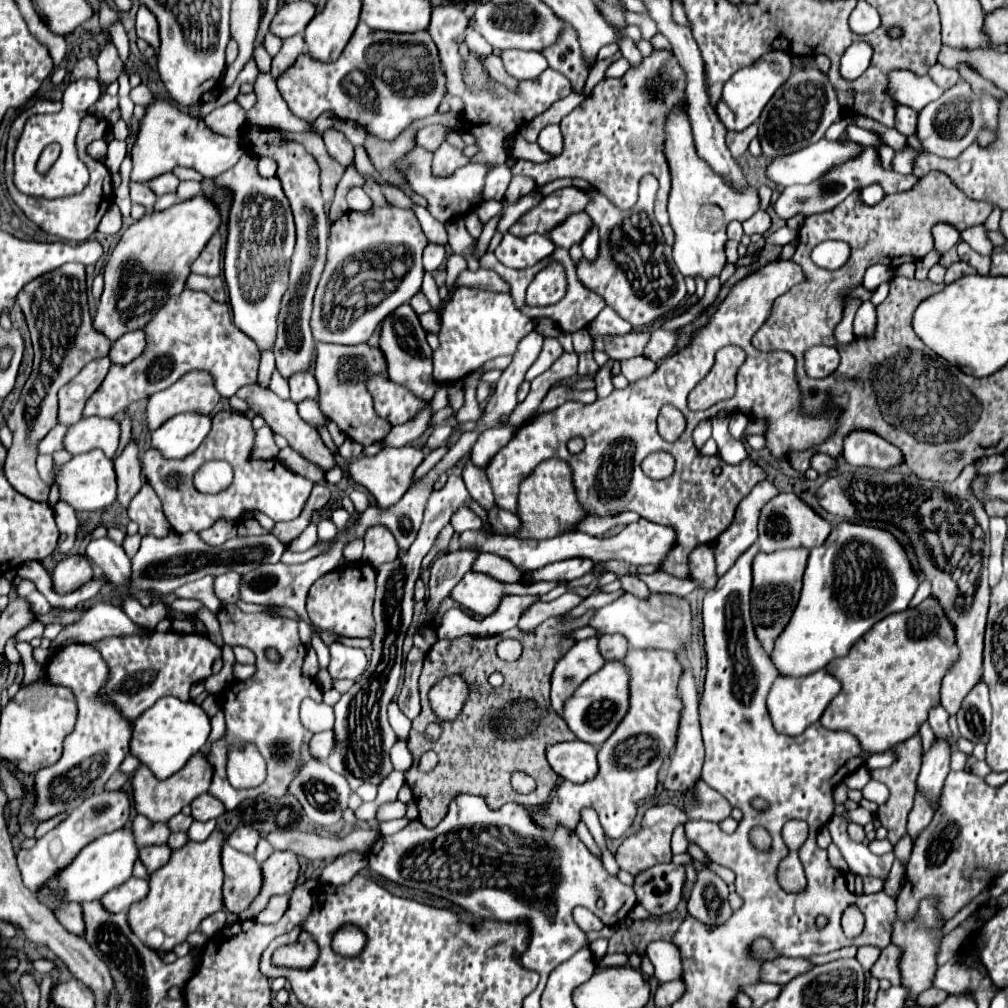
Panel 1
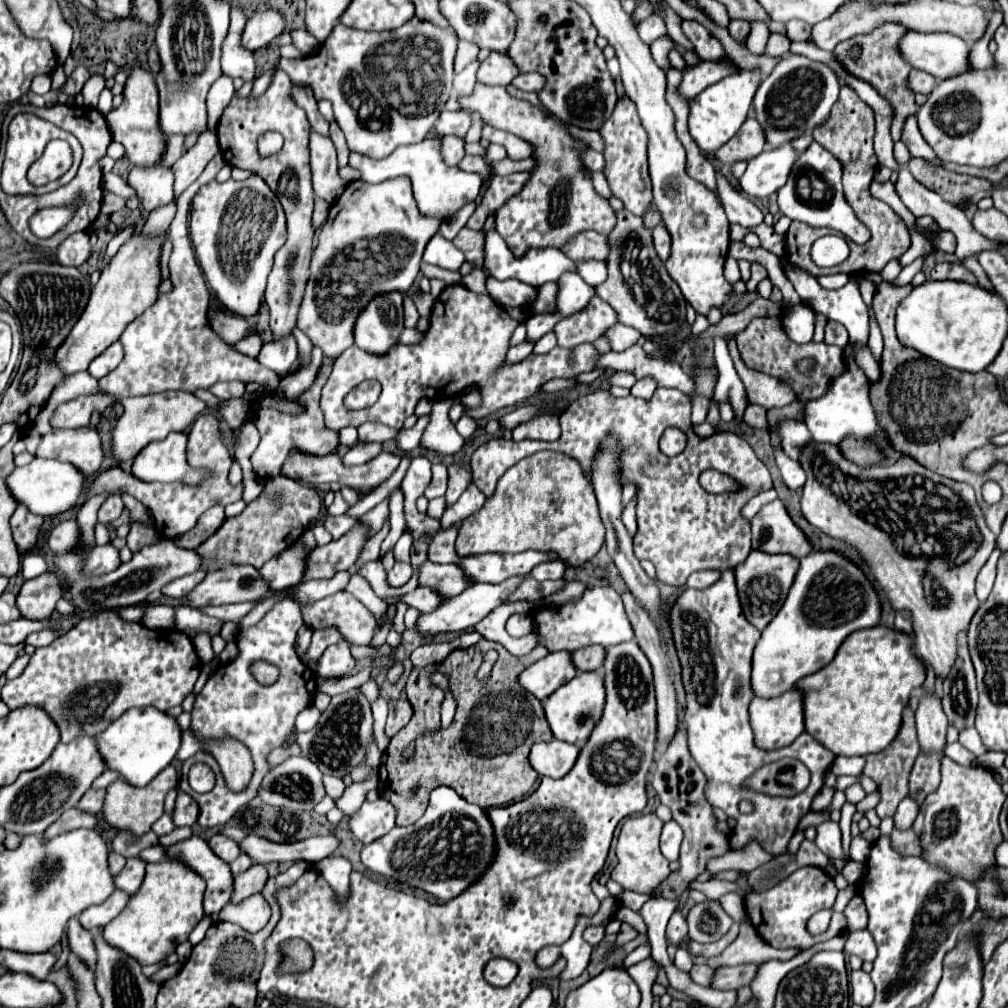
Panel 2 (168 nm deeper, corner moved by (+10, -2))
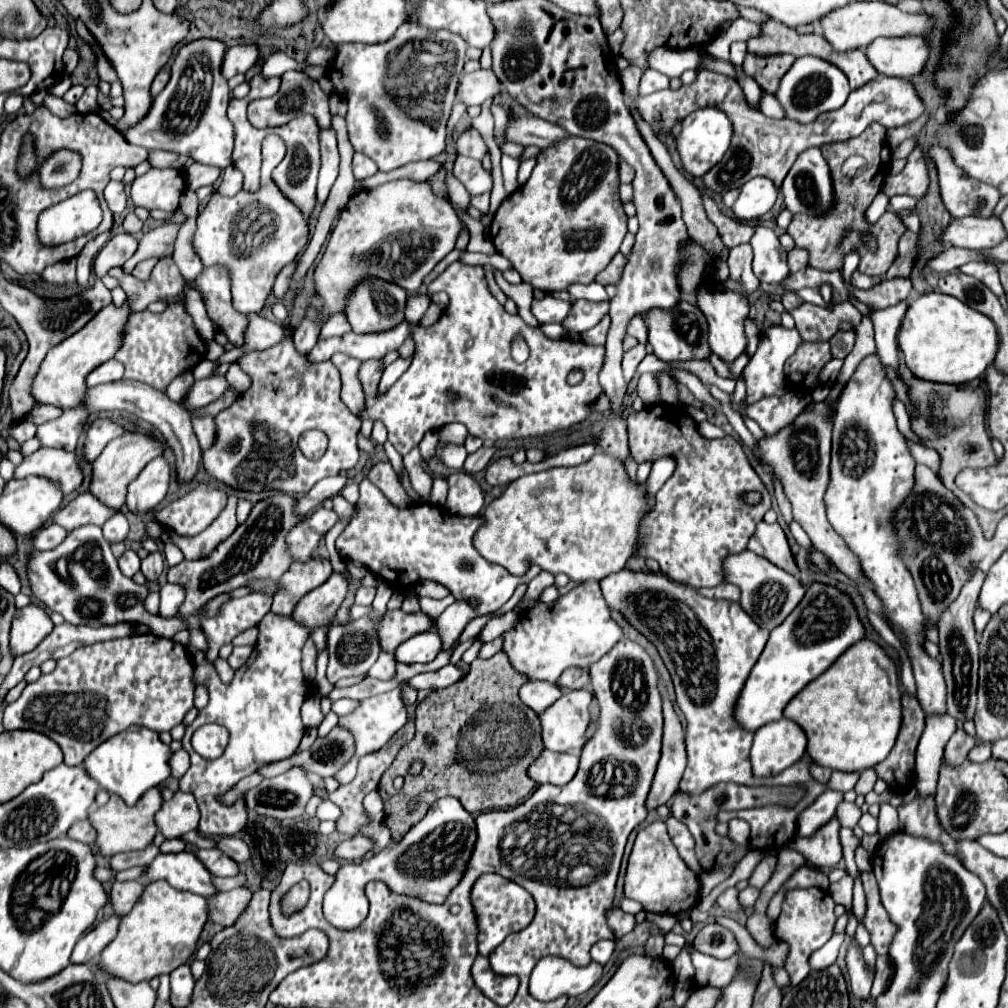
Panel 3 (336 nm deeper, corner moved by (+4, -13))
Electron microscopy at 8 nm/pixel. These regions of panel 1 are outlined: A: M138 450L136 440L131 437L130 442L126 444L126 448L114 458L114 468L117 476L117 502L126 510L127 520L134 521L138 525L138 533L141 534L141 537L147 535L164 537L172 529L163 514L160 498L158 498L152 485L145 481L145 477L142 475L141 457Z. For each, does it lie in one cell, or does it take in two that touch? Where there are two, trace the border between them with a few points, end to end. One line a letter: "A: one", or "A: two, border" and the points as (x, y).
A: two, border (144, 480), (131, 498), (126, 509)

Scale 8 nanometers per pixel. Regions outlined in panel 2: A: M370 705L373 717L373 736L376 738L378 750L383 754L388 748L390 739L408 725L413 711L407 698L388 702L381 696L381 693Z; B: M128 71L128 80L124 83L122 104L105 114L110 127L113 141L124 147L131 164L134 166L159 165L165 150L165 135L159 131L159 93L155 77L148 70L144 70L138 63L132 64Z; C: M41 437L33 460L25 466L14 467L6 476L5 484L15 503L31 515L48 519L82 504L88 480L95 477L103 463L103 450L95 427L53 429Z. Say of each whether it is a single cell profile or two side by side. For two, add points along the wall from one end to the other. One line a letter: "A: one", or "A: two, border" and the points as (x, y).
A: two, border (389, 702), (384, 733), (391, 738)
B: one
C: two, border (34, 457), (52, 458), (71, 463), (88, 479)

